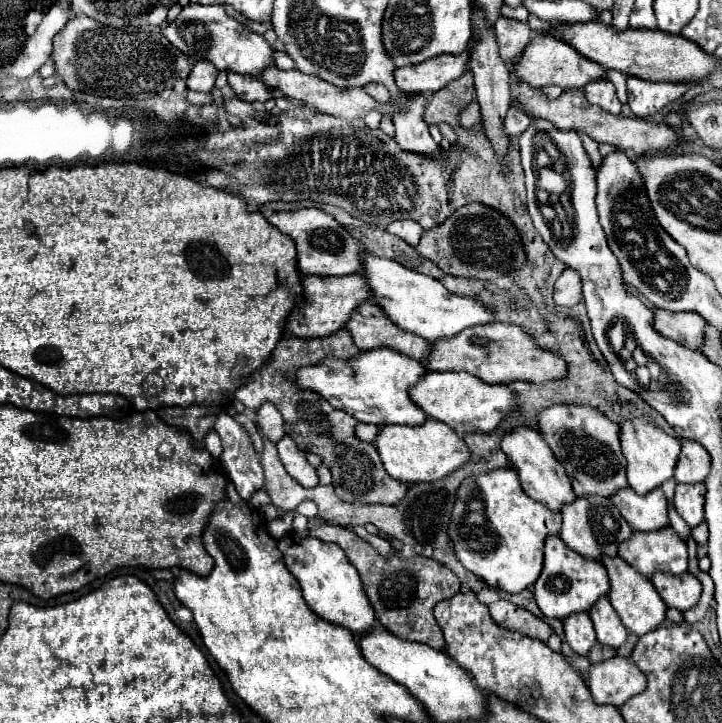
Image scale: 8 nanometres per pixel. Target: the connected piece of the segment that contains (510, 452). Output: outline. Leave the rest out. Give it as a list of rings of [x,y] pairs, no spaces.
[[[515,425],[511,427],[509,431],[505,431],[503,439],[501,439],[501,449],[503,453],[507,455],[507,459],[511,461],[513,469],[517,471],[519,475],[519,481],[521,481],[521,487],[525,489],[525,493],[543,503],[545,507],[553,509],[553,511],[559,511],[561,505],[565,503],[573,503],[575,499],[575,493],[571,489],[571,481],[569,477],[565,475],[563,471],[563,465],[553,457],[551,449],[547,447],[547,443],[541,439],[539,431],[531,429],[531,427],[523,427],[523,425]]]

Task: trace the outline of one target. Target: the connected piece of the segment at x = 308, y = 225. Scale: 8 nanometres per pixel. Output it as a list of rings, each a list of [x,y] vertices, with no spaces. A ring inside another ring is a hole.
[[[299,209],[299,211],[281,211],[275,213],[269,223],[277,227],[281,233],[289,235],[297,249],[297,269],[307,275],[323,275],[323,277],[341,277],[361,273],[361,245],[359,241],[341,227],[329,213],[321,209]]]

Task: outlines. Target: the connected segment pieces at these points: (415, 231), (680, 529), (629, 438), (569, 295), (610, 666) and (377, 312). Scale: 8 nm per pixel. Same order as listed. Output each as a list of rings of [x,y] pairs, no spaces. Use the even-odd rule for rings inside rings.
[[[409,219],[391,223],[391,225],[387,227],[387,231],[393,233],[393,235],[397,235],[397,237],[401,237],[401,239],[407,241],[407,243],[411,243],[413,247],[417,247],[417,243],[419,243],[419,239],[421,239],[421,233],[423,233],[421,225],[419,225],[417,221],[409,221]]]
[[[668,503],[667,507],[668,507],[670,525],[673,527],[673,529],[675,529],[675,531],[683,540],[687,541],[687,539],[691,535],[691,531],[690,531],[691,529],[677,513],[673,504]]]
[[[635,417],[631,421],[625,421],[619,425],[619,439],[621,439],[621,449],[627,461],[627,479],[629,485],[639,493],[645,495],[657,487],[661,487],[663,481],[673,477],[677,457],[681,451],[679,439],[667,435],[663,429],[647,421],[645,417]]]
[[[565,269],[561,273],[561,277],[555,283],[555,291],[553,291],[553,301],[561,307],[573,307],[581,301],[581,279],[577,271]]]
[[[615,655],[589,667],[587,687],[597,703],[621,707],[627,699],[639,695],[645,685],[645,675],[627,657]]]
[[[373,301],[361,303],[361,307],[353,311],[353,319],[345,323],[345,329],[351,333],[357,347],[363,351],[389,347],[397,353],[403,353],[407,357],[421,361],[423,357],[429,355],[429,349],[431,349],[431,345],[425,339],[413,333],[407,333],[395,323],[391,323],[383,315],[381,307],[377,307]]]

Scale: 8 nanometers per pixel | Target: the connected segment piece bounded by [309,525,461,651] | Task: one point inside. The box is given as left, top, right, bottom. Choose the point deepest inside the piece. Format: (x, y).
(402, 592)

